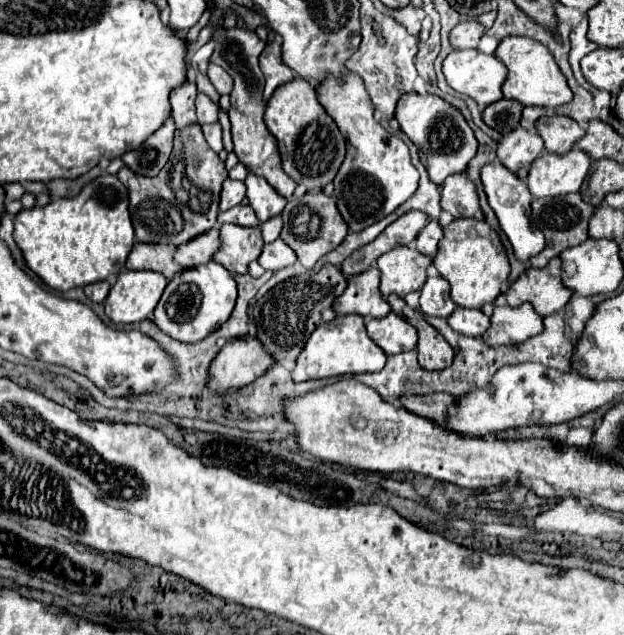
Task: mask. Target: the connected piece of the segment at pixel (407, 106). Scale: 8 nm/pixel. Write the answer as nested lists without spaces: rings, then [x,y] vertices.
[[[416,92],[404,94],[396,106],[396,120],[400,122],[402,132],[418,146],[420,160],[426,166],[430,180],[436,184],[442,184],[450,174],[464,172],[478,148],[474,132],[466,124],[460,110],[438,96],[420,96]]]

